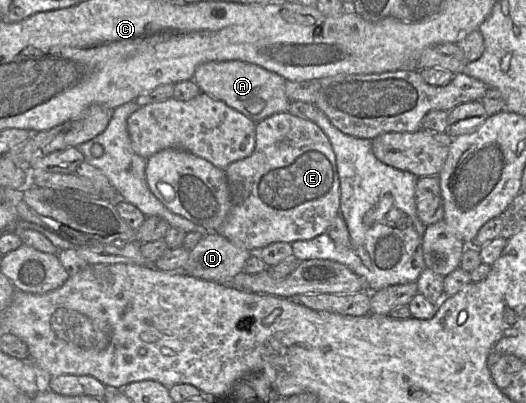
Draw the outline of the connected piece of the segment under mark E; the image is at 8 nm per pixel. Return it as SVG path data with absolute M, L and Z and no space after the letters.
M287 112L276 113L256 123L255 127L255 149L253 153L244 159L235 161L224 169L230 192L230 210L217 233L228 239L239 248L256 253L260 249L275 242L292 243L297 240L309 240L322 233L327 232L330 224L340 211L340 179L337 170L336 158L332 145L327 135L315 123Z

